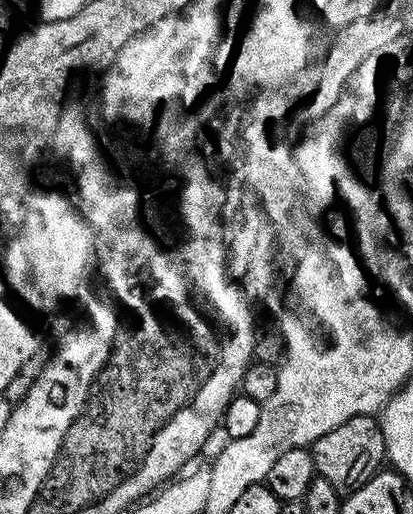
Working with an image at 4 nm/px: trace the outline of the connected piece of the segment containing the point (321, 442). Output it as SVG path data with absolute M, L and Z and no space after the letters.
M359 414L346 420L346 424L338 424L338 428L330 428L326 436L318 436L310 449L317 475L330 480L330 484L334 484L334 488L342 496L362 488L362 484L380 473L386 462L384 433L379 421L371 414Z

